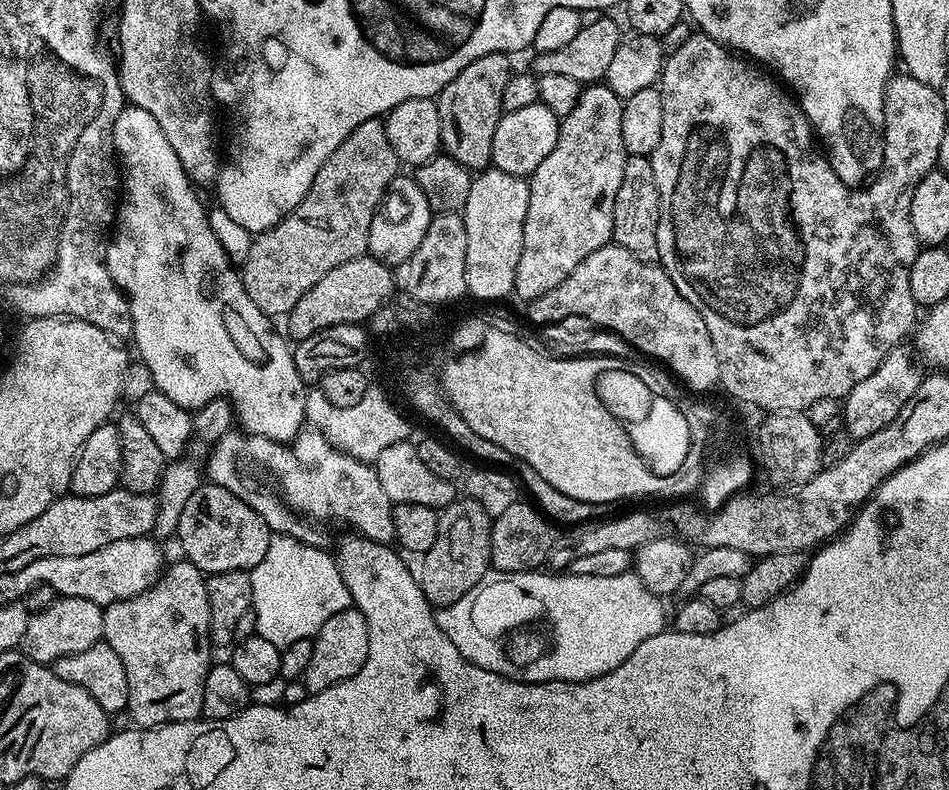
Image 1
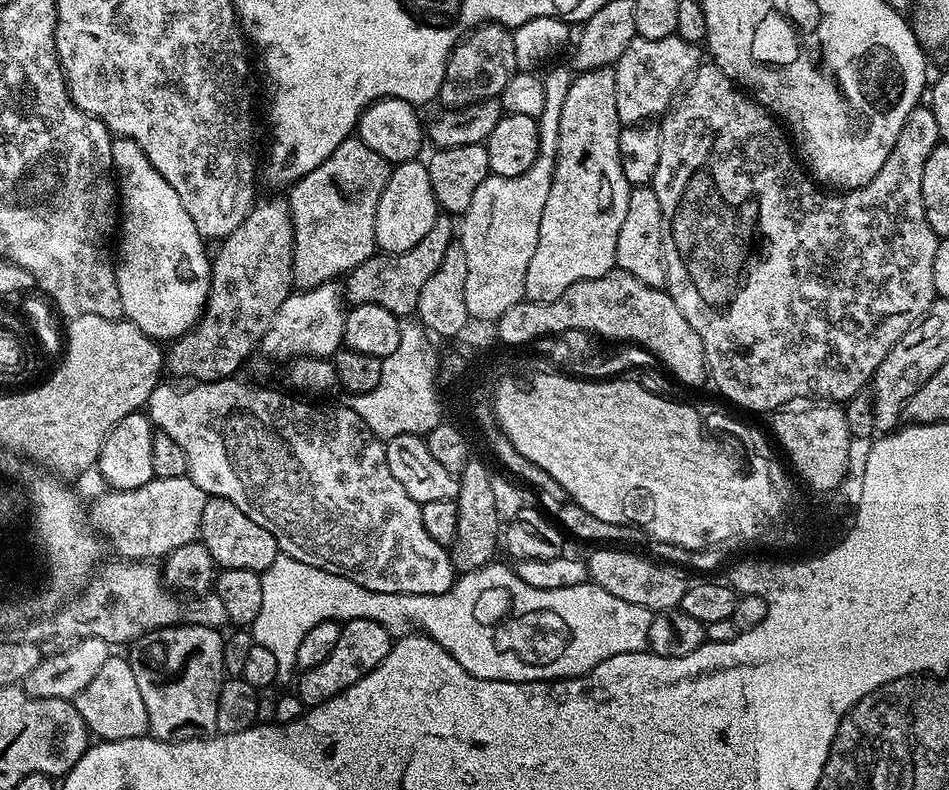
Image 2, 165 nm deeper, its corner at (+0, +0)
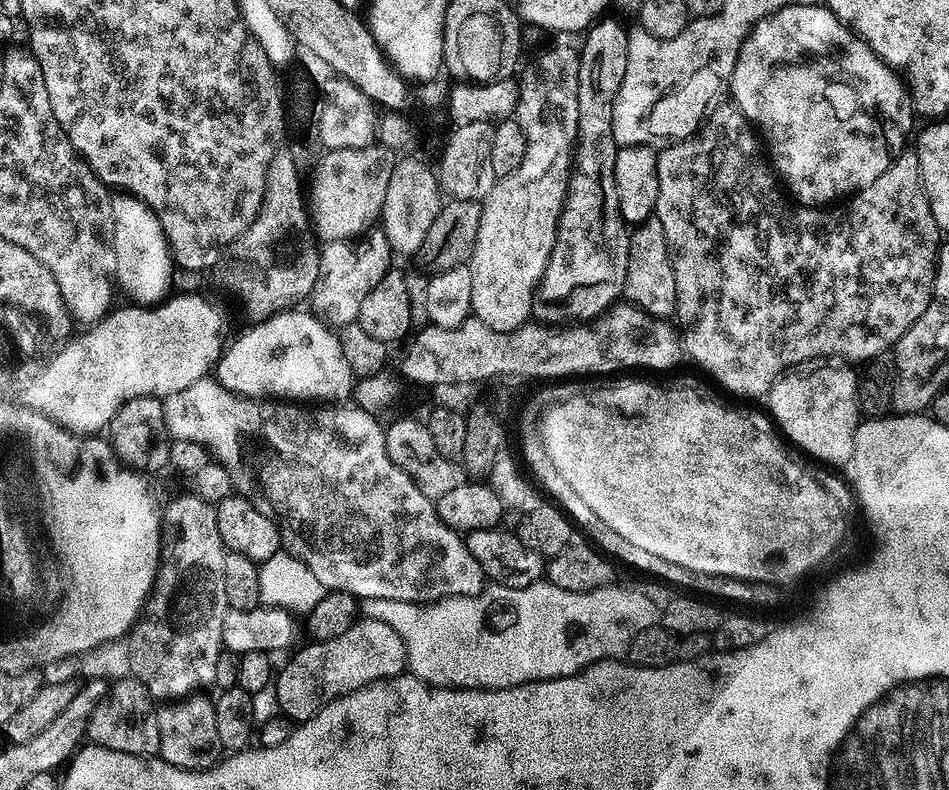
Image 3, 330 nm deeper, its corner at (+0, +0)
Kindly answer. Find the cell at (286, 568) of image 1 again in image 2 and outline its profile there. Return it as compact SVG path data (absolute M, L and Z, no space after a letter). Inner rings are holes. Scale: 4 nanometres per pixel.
M280 554L260 578L262 606L258 610L258 618L254 618L250 625L252 638L255 644L266 646L266 650L274 654L280 678L297 671L298 646L306 630L327 620L347 622L366 618L370 622L378 622L396 638L411 633L413 629L419 630L445 648L454 662L462 666L462 670L474 674L474 678L479 680L567 680L588 675L594 666L598 666L598 662L606 662L606 658L614 658L614 654L647 649L650 622L654 615L649 608L634 606L634 602L622 602L622 598L614 598L614 594L591 582L566 586L562 590L538 590L534 586L526 586L526 582L522 582L511 567L496 563L489 562L483 568L463 573L452 588L442 594L386 594L366 590L366 586L358 586L358 582L350 578L330 574L318 566Z

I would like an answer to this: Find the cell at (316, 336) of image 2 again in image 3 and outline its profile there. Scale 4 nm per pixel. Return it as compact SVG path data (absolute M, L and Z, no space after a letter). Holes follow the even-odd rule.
M373 231L360 243L333 241L320 248L318 282L310 297L310 308L320 320L336 330L343 330L359 321L366 294L370 294L370 290L382 282L382 278L390 271L391 264L388 263L394 260L394 253L383 231Z

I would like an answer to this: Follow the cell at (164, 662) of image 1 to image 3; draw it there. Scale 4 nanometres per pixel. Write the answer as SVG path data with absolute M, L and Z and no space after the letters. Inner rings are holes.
M189 694L175 702L168 702L157 711L158 734L160 735L159 759L179 768L207 770L222 759L218 742L218 718L216 705L204 694Z

